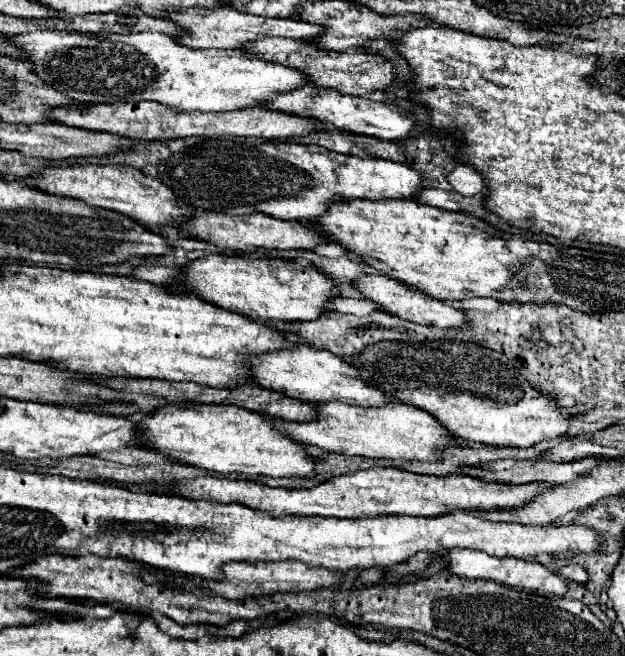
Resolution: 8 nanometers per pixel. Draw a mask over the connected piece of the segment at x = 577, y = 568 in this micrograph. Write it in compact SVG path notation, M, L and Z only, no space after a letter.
M565 565L565 567L559 567L559 575L569 579L569 581L575 581L575 583L585 583L587 581L587 571L581 567L581 565Z

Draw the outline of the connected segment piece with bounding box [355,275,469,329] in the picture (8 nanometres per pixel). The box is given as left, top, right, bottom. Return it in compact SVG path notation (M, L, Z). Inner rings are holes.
M365 275L355 279L355 287L371 301L375 301L377 305L381 305L387 313L397 315L401 319L419 323L419 325L433 325L433 327L441 327L441 329L451 329L451 327L463 327L467 325L467 315L463 309L455 309L453 303L449 301L441 301L441 299L433 299L431 295L425 295L423 291L419 291L417 287L411 287L407 283L401 283L397 279L385 277L385 275Z

